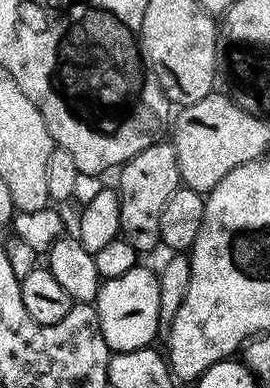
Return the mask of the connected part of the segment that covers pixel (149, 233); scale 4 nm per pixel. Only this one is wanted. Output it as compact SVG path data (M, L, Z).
M171 142L163 143L150 144L148 148L141 150L141 154L137 154L132 160L122 165L118 173L120 176L117 191L121 206L119 230L122 239L129 241L140 254L146 254L153 251L155 247L157 249L160 247L161 210L165 210L165 202L169 202L169 198L181 186L175 145Z

